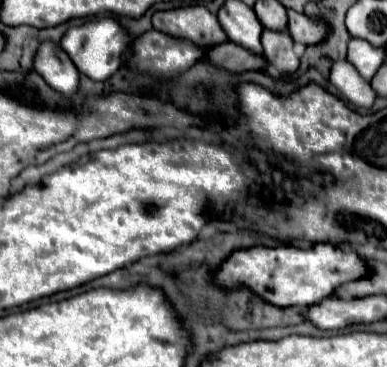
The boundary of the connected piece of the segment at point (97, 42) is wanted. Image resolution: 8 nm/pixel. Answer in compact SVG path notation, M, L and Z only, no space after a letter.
M105 17L105 19L89 21L81 27L71 27L61 39L61 49L69 55L69 59L79 69L79 73L87 75L93 81L105 81L123 67L121 55L125 53L125 49L129 49L131 41L133 39L123 31L123 27L115 19Z

